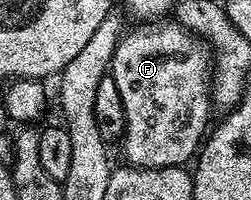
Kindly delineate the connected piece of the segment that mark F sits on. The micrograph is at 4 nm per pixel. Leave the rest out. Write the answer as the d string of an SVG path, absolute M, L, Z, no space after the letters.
M156 19L136 26L132 33L130 30L120 37L109 70L110 77L117 83L117 91L121 91L121 104L125 107L125 131L121 138L123 157L127 160L124 162L137 169L186 166L186 161L190 162L198 154L209 129L207 120L213 110L212 50L202 37L174 19Z

